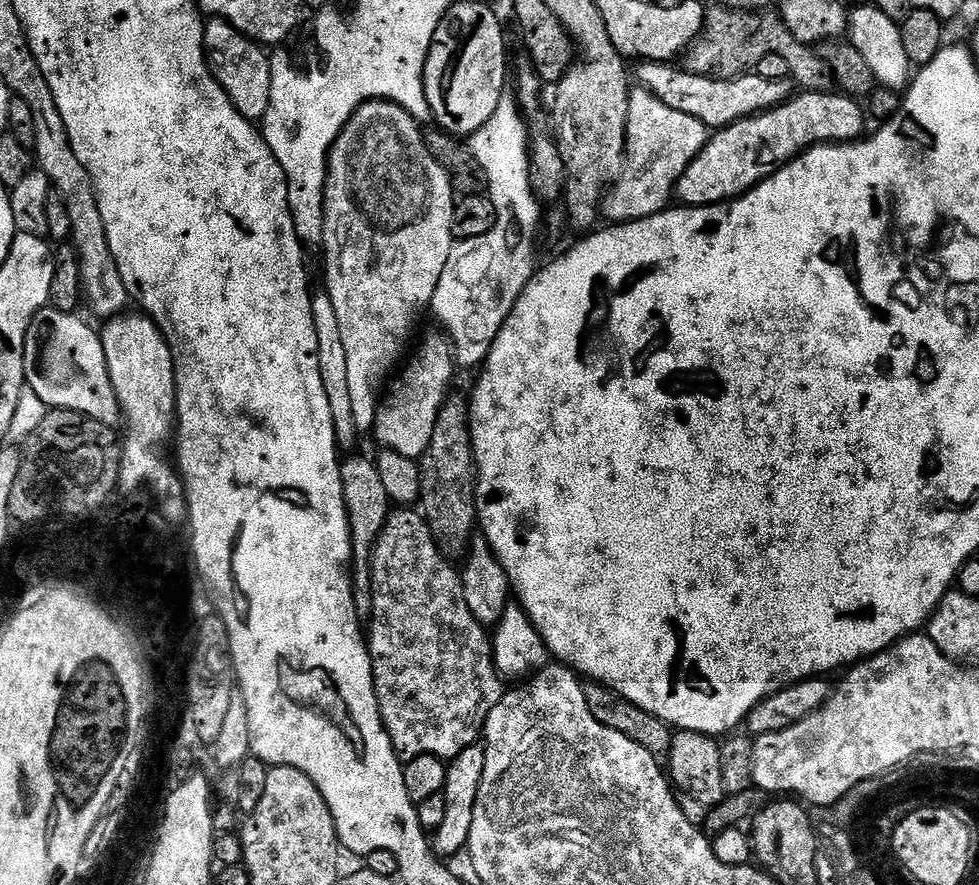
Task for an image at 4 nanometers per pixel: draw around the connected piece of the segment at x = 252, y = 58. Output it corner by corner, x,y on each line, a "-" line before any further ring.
212,18
204,25
204,55
208,57
208,69
213,78
220,83
238,114
253,122
263,121
270,106
272,62
269,53
249,36
243,36
237,28
230,26
230,22

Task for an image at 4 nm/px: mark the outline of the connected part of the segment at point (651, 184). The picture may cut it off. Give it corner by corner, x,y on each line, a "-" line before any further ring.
643,86
633,87
628,93
628,101
630,110
624,171
604,193
602,201
603,219
612,224
629,224
665,211
673,203
677,181
686,166
698,158
710,135
710,129
698,122
698,118
670,110
670,106
658,102
656,95

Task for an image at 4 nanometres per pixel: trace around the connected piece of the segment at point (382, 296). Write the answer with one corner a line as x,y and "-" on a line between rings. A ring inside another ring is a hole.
367,100
363,106
356,109
355,114
346,122
346,126
338,134
328,152
328,176
324,186
324,280
330,302
334,302
334,310
338,314
338,327
342,329
342,343
346,346
346,363
348,367
348,384
350,386
350,402
354,406
354,422
357,433
371,433
376,426
376,410
382,399
382,393
389,383
388,371
395,369
405,355
407,336
412,327
420,320
423,312
429,311
434,290
438,286
438,278
448,261
448,255
454,251
454,237
452,234
452,215
456,209
457,197
452,190
452,183
446,170
437,162
431,148
428,146
425,133
422,131
421,121
393,100

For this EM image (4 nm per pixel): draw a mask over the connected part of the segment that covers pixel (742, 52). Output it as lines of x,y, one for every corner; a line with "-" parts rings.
709,7
704,14
704,25
696,40
682,56
683,67
699,76
713,76
719,80
732,80
735,76
751,73
766,58
766,54
779,54
786,62
790,79
797,89
805,92
833,91
834,81
828,63
820,57
813,45
798,42
794,34
775,11
745,10
743,8

